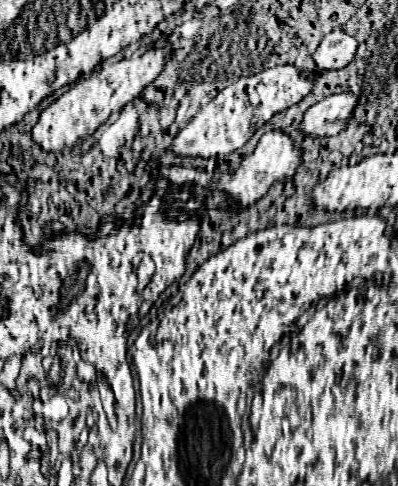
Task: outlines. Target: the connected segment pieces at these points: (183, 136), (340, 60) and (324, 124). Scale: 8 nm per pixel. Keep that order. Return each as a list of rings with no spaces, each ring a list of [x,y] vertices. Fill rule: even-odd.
[[[293,64],[273,66],[259,74],[239,78],[235,84],[223,88],[201,112],[175,136],[171,150],[181,156],[225,156],[241,148],[259,126],[263,126],[273,114],[283,112],[299,104],[313,90],[313,76],[301,72]]]
[[[345,30],[331,32],[323,38],[319,48],[313,54],[313,60],[323,70],[339,70],[345,68],[357,52],[355,36],[347,34]]]
[[[353,92],[327,96],[305,112],[301,130],[313,136],[337,136],[353,120],[357,104],[359,98]]]

